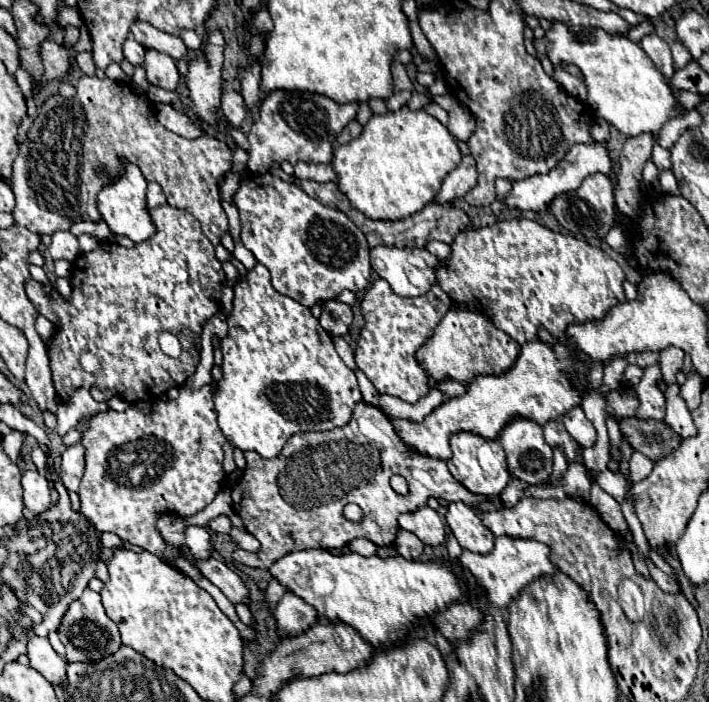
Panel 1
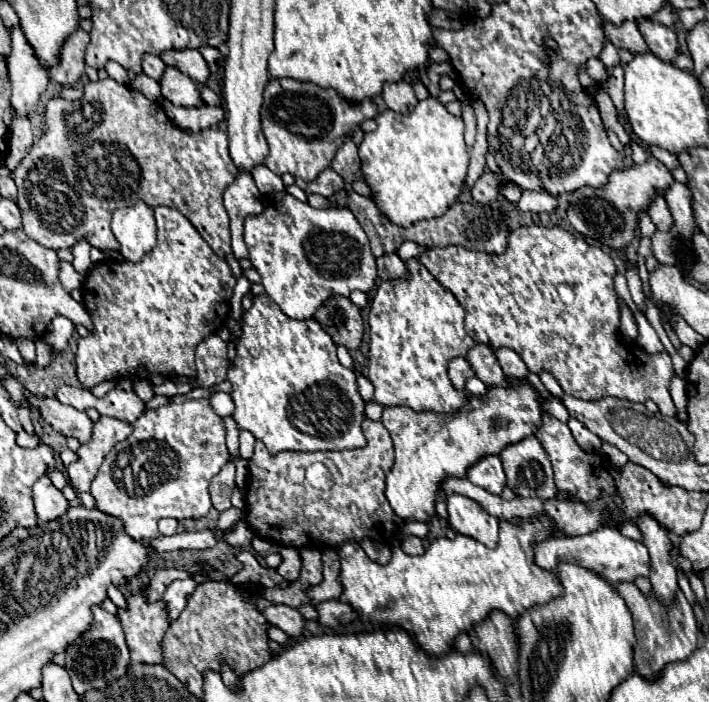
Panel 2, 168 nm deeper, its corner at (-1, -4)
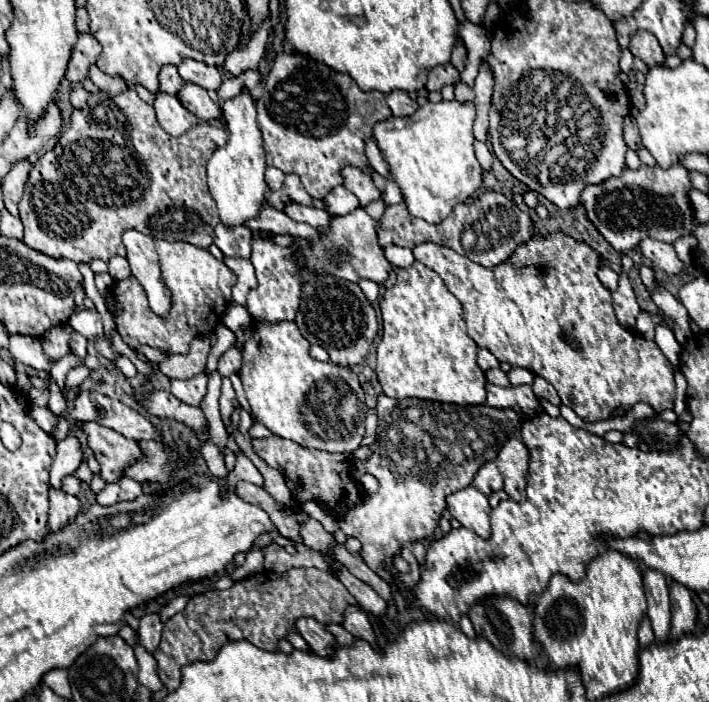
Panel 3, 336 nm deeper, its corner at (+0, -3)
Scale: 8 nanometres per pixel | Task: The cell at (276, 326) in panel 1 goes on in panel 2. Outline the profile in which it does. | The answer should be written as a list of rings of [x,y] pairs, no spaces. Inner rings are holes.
[[[266,293],[256,295],[250,311],[244,313],[242,339],[236,343],[236,359],[228,369],[228,381],[232,383],[232,401],[236,405],[234,419],[240,429],[248,429],[256,439],[264,441],[270,453],[280,451],[344,451],[366,445],[362,433],[364,401],[358,393],[356,375],[336,359],[336,345],[314,321],[298,321],[284,317],[276,303]]]

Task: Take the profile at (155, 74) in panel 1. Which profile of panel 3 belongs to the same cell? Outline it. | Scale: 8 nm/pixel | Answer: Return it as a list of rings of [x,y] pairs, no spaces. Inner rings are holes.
[[[183,82],[181,90],[177,92],[181,104],[193,112],[199,120],[211,120],[211,118],[221,118],[221,110],[219,106],[211,100],[209,92],[205,88],[199,88],[197,84],[191,82]]]

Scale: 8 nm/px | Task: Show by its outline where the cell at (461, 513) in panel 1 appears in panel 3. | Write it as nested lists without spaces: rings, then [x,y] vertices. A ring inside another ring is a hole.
[[[467,486],[447,496],[447,508],[451,516],[457,518],[459,524],[465,526],[467,530],[473,530],[481,538],[491,536],[491,526],[489,526],[491,506],[487,502],[487,496],[475,490],[473,486]]]

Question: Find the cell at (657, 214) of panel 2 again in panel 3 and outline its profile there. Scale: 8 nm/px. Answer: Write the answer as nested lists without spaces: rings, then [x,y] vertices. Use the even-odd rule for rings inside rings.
[[[646,238],[639,244],[639,248],[655,266],[665,270],[667,274],[681,274],[685,268],[685,264],[677,258],[673,244]]]

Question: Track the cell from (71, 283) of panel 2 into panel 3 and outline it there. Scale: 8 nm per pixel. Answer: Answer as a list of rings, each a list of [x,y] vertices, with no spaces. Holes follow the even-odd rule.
[[[73,306],[71,314],[69,314],[69,318],[67,318],[67,324],[69,324],[75,332],[83,334],[87,340],[103,334],[103,322],[101,322],[101,316],[99,316],[97,310],[89,310],[89,308],[79,310],[77,306]]]

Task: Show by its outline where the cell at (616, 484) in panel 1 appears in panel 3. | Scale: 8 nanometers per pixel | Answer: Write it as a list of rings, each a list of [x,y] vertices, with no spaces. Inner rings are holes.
[[[519,438],[507,440],[497,456],[497,466],[505,480],[505,492],[511,500],[523,502],[529,478],[529,452]]]

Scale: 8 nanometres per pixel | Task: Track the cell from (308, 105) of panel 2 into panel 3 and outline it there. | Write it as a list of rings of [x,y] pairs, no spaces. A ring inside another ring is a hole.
[[[277,54],[265,78],[263,96],[257,100],[257,124],[263,132],[267,166],[297,174],[313,198],[325,198],[331,188],[343,184],[339,170],[347,164],[369,172],[363,140],[371,136],[375,122],[389,116],[385,94],[363,92],[347,74],[337,74],[297,54]]]

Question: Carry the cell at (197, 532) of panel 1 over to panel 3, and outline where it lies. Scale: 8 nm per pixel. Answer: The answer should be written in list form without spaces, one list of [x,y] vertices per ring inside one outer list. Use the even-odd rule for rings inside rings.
[[[161,612],[155,614],[143,614],[141,624],[139,624],[139,634],[141,634],[141,644],[153,652],[159,646],[161,634],[163,634],[165,622],[161,620]]]

